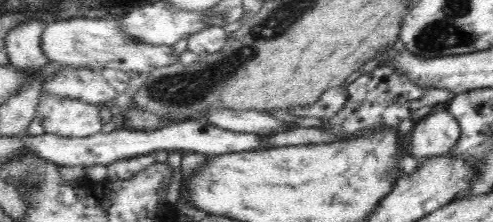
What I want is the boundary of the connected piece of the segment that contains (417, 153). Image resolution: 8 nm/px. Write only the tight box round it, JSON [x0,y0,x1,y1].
[402,110,461,159]

